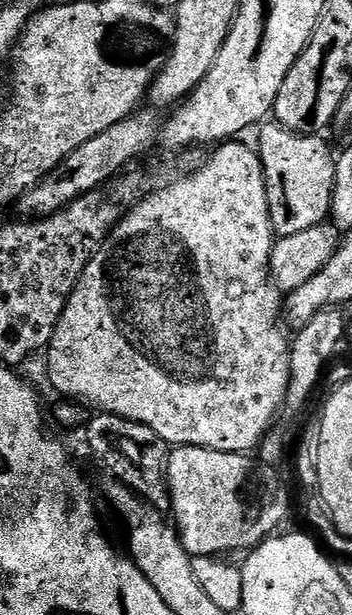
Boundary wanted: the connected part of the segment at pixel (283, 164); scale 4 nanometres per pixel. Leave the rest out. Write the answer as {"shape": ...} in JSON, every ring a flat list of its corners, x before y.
{"shape":[[275,122,265,123,259,132,258,155,264,167,266,202,273,233,277,237,302,234,302,230,325,223,332,210,336,173,336,156,328,149,327,142,316,136,320,134,291,132]]}

